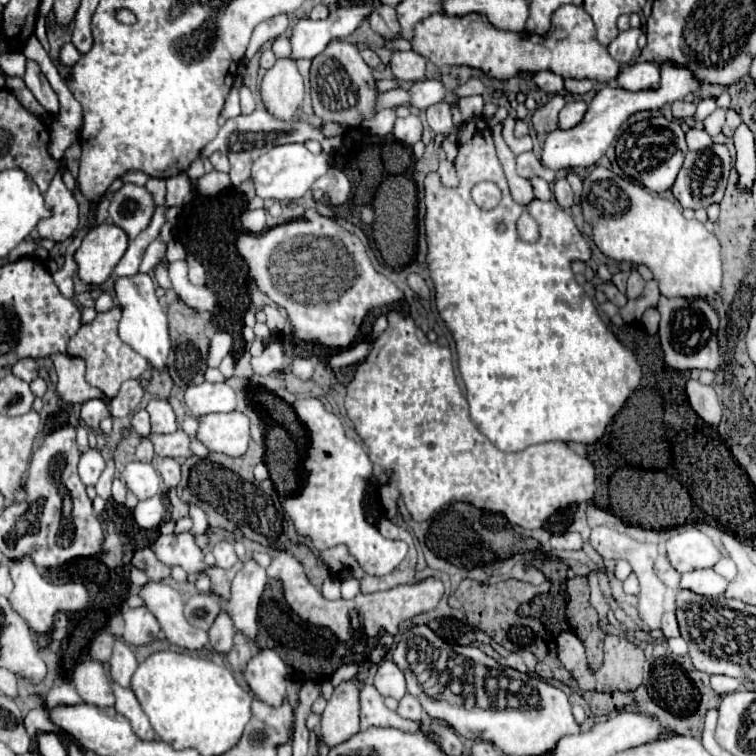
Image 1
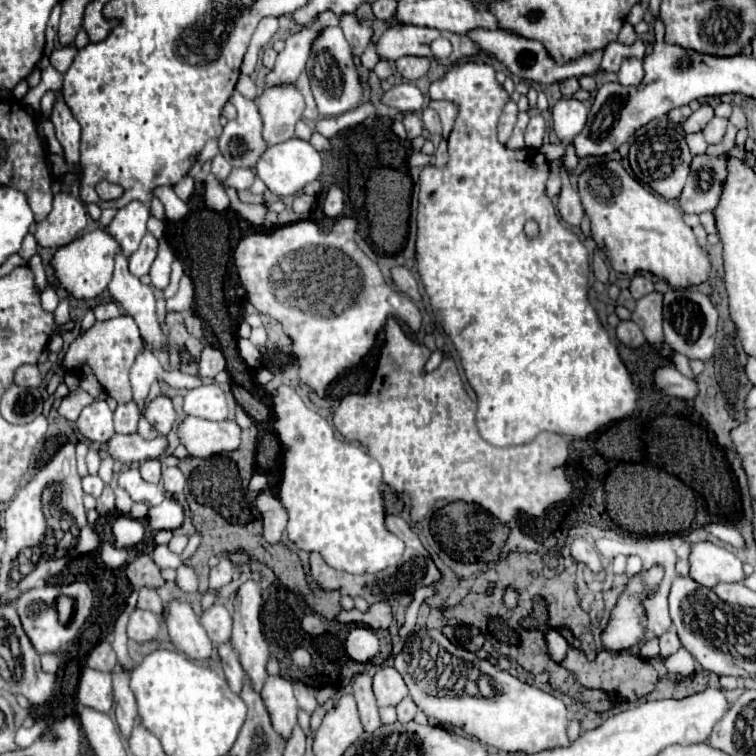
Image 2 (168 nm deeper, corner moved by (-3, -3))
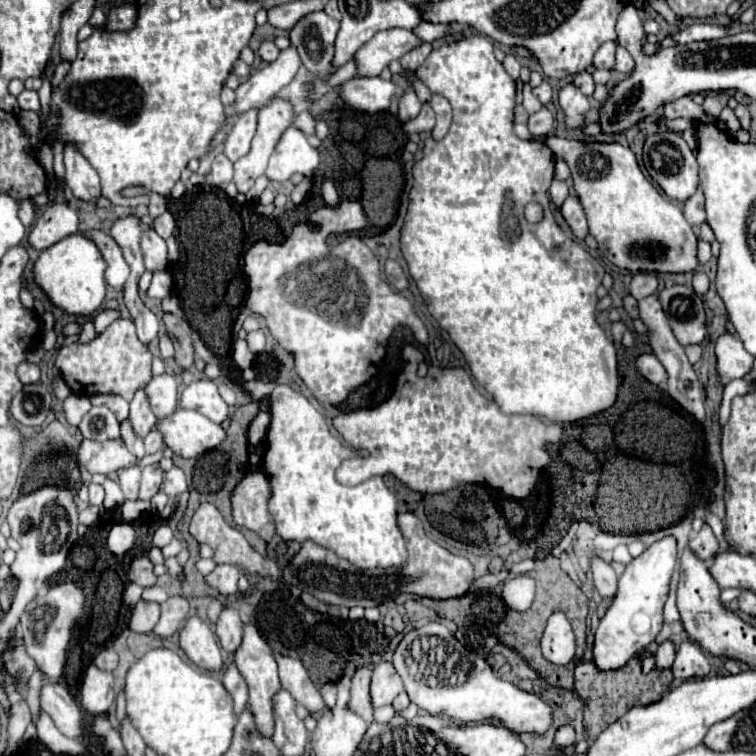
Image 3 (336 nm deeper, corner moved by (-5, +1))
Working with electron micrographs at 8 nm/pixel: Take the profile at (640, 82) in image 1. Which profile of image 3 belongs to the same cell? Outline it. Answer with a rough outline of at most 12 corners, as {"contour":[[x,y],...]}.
{"contour":[[622,46],[616,50],[614,70],[630,74],[634,58]]}

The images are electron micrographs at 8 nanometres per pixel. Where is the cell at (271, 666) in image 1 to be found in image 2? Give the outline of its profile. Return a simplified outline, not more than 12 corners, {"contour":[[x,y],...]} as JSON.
{"contour":[[268,676],[260,696],[276,732],[290,738],[298,712],[292,682]]}

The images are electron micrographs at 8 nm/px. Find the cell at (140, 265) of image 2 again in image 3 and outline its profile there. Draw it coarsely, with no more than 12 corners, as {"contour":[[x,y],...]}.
{"contour":[[156,230],[142,234],[146,270],[164,270],[168,246]]}

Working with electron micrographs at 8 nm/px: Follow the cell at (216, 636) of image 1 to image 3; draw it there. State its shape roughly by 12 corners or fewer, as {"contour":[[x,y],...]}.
{"contour":[[236,664],[226,668],[222,684],[234,700],[236,716],[248,704],[248,686]]}

